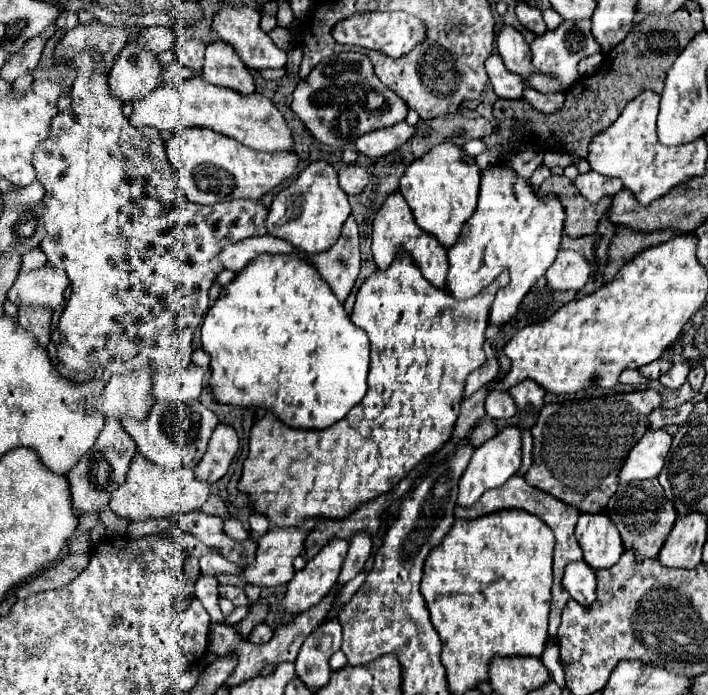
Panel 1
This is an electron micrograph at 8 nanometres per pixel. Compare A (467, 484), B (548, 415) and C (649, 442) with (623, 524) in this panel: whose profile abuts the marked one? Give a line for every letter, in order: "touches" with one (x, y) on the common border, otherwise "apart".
A: apart
B: touches (612, 495)
C: touches (638, 479)

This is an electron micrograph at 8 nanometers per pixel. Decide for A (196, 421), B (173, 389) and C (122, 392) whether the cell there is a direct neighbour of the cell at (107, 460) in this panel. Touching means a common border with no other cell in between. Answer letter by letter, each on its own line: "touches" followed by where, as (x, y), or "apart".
A: touches (129, 435)
B: apart
C: touches (114, 418)

